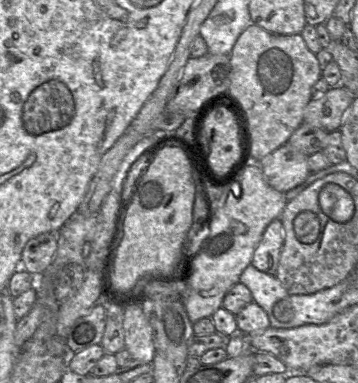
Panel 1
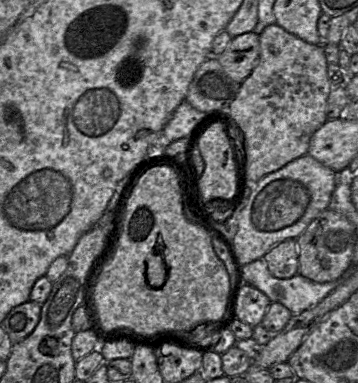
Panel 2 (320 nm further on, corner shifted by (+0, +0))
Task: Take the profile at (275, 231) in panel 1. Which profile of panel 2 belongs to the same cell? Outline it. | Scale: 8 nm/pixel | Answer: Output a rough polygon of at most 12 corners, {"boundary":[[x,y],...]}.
{"boundary":[[286,239],[264,256],[281,279],[298,274],[296,239]]}

